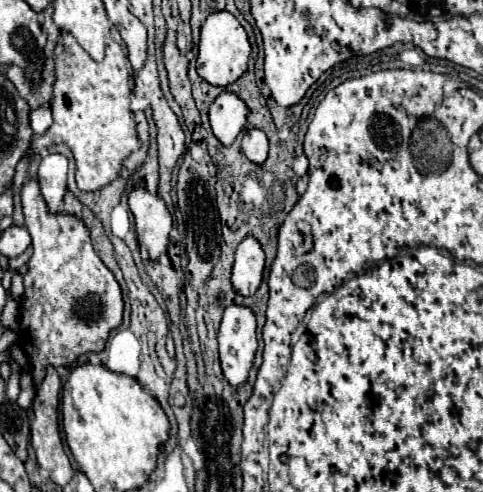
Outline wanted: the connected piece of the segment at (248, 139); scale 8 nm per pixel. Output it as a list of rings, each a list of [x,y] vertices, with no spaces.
[[[248,130],[242,138],[242,152],[246,154],[246,158],[254,164],[264,164],[264,160],[268,158],[268,138],[262,130]]]

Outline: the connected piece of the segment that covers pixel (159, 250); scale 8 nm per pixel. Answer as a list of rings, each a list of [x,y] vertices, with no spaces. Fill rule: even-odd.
[[[138,182],[128,196],[128,204],[130,212],[134,214],[140,244],[144,244],[152,260],[158,260],[158,256],[166,252],[168,236],[172,230],[172,216],[164,200],[158,194],[146,190],[142,182]]]

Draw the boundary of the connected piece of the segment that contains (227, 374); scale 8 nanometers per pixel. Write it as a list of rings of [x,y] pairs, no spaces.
[[[228,306],[224,310],[218,330],[218,346],[224,378],[230,386],[242,386],[248,380],[258,348],[252,310],[242,306]]]

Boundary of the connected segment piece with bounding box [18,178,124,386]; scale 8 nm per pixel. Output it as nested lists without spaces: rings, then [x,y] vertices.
[[[26,178],[22,186],[22,208],[26,216],[26,230],[32,236],[32,256],[28,260],[28,272],[24,276],[24,300],[22,300],[22,316],[20,316],[20,332],[18,342],[20,348],[30,358],[30,372],[34,386],[44,380],[48,366],[70,366],[76,362],[80,354],[86,352],[100,352],[106,344],[108,332],[122,324],[122,310],[124,300],[120,286],[112,272],[102,264],[98,254],[90,242],[90,230],[82,218],[74,214],[50,214],[48,206],[40,194],[38,180]]]

